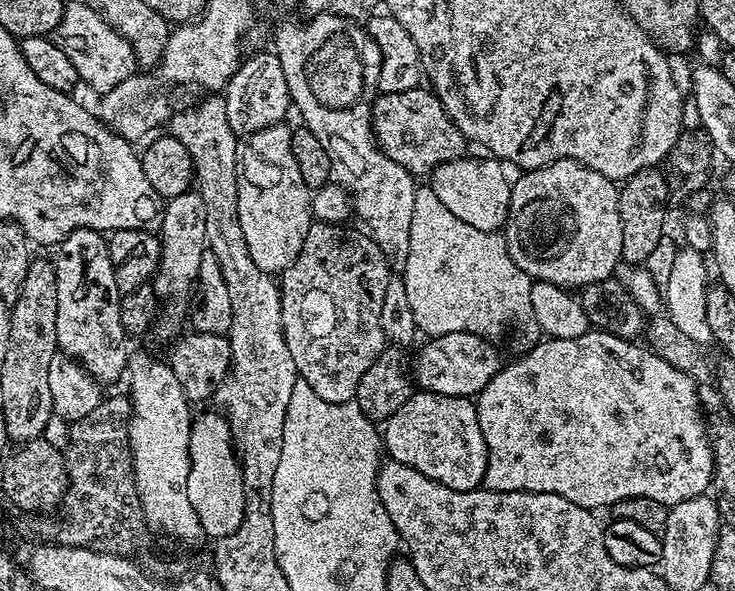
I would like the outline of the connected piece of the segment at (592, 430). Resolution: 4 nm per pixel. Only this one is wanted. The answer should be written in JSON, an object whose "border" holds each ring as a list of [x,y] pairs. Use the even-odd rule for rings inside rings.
{"border":[[[584,330],[578,338],[562,338],[554,340],[549,338],[541,339],[541,344],[536,344],[529,350],[525,356],[517,358],[513,364],[505,363],[500,371],[495,376],[490,378],[485,388],[475,397],[476,413],[478,414],[478,426],[482,426],[482,438],[488,447],[488,465],[486,466],[486,474],[484,475],[483,487],[489,492],[545,492],[546,494],[558,494],[562,498],[566,498],[570,502],[574,502],[578,506],[589,510],[607,509],[614,502],[618,502],[622,498],[654,498],[654,502],[662,502],[666,505],[678,504],[686,502],[687,499],[692,499],[695,496],[705,495],[709,491],[712,482],[712,442],[710,439],[710,428],[704,424],[704,416],[700,413],[700,396],[696,381],[692,380],[682,370],[678,370],[674,366],[670,366],[670,362],[666,362],[662,358],[658,358],[658,354],[648,346],[639,348],[639,343],[623,340],[621,336],[615,336],[609,332],[599,330]]]}

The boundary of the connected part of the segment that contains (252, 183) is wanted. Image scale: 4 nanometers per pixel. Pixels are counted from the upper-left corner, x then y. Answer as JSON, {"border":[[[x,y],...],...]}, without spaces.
{"border":[[[281,122],[266,130],[258,130],[253,136],[243,137],[238,148],[236,169],[238,170],[238,222],[242,222],[242,235],[246,238],[246,250],[258,265],[258,270],[269,274],[282,274],[292,265],[294,258],[306,242],[306,234],[314,223],[312,215],[313,189],[306,186],[306,178],[294,162],[292,149],[292,128]]]}

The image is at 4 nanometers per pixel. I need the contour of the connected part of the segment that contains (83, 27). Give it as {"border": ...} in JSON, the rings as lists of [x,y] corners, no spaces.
{"border":[[[83,2],[65,3],[62,22],[58,22],[54,39],[62,54],[66,54],[70,62],[74,62],[74,70],[78,70],[85,85],[88,83],[92,88],[100,87],[100,90],[104,90],[118,86],[118,82],[126,82],[126,78],[137,75],[136,55],[130,42]]]}

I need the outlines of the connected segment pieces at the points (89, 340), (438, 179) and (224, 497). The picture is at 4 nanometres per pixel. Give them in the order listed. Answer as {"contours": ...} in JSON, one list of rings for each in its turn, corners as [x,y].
{"contours":[[[[76,228],[58,246],[60,252],[54,256],[56,285],[58,286],[58,314],[56,315],[56,346],[63,355],[71,356],[97,382],[108,386],[119,376],[127,373],[130,363],[128,343],[130,337],[120,321],[120,298],[118,282],[114,282],[114,266],[110,262],[108,241],[103,235],[89,228]]],[[[461,158],[440,164],[430,173],[430,187],[438,202],[454,214],[454,218],[462,218],[474,230],[483,232],[500,232],[508,220],[510,210],[510,194],[512,186],[510,176],[504,173],[505,165],[495,158],[488,160],[468,160]]],[[[219,411],[216,412],[208,412],[205,416],[197,415],[192,421],[188,443],[190,446],[190,474],[186,478],[186,494],[190,498],[190,506],[194,506],[194,510],[198,513],[198,520],[202,522],[204,536],[208,538],[213,536],[213,541],[219,542],[234,534],[238,526],[242,526],[244,479],[232,439],[232,428],[227,419]]]]}

